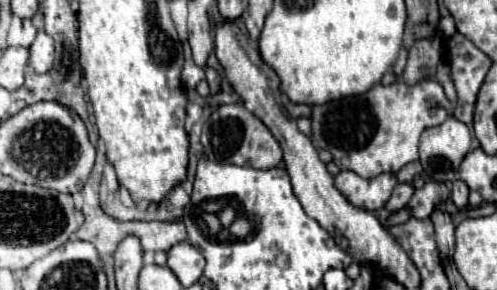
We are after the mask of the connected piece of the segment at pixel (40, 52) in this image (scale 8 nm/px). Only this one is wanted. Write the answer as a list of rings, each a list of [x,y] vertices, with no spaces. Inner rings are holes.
[[[43,30],[37,32],[35,42],[29,48],[29,66],[37,72],[43,74],[53,66],[53,38],[49,34],[45,34]]]

